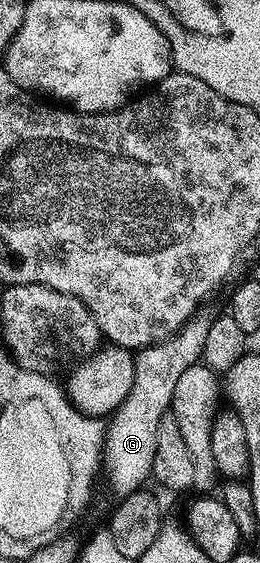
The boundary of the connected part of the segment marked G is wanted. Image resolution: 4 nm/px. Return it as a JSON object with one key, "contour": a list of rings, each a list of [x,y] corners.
{"contour":[[[194,319],[184,326],[177,334],[169,337],[166,341],[151,344],[148,348],[140,350],[135,360],[135,383],[131,387],[131,395],[123,399],[123,403],[112,417],[108,420],[105,445],[104,445],[104,468],[109,471],[110,481],[117,487],[118,494],[133,493],[142,488],[153,476],[153,464],[155,463],[155,447],[157,446],[157,432],[161,426],[161,420],[167,416],[172,407],[172,396],[179,379],[186,379],[188,369],[193,364],[201,361],[203,342],[207,340],[209,321]]]}

